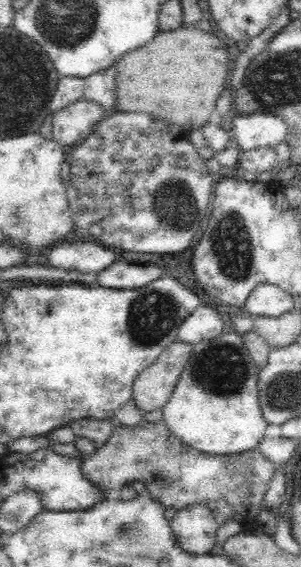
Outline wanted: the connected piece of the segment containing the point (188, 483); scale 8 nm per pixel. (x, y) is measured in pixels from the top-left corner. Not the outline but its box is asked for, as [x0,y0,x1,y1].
[80,420,275,532]

